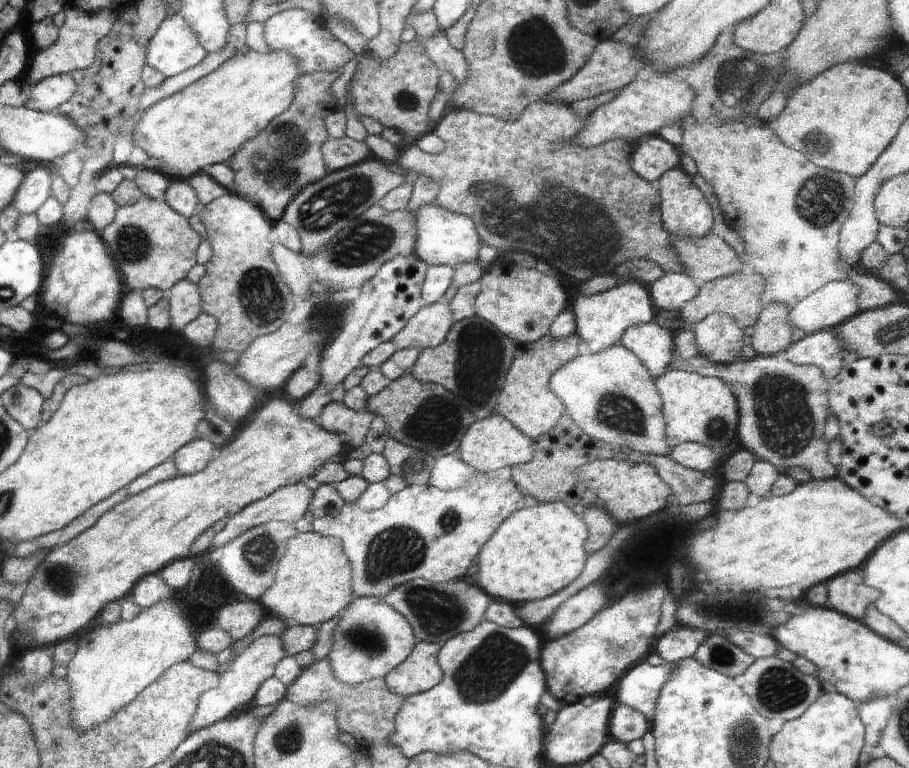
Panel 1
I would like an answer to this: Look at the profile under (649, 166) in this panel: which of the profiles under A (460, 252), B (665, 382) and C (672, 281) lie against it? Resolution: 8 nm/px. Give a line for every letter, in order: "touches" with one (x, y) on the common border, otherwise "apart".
A: touches (635, 172)
B: apart
C: apart

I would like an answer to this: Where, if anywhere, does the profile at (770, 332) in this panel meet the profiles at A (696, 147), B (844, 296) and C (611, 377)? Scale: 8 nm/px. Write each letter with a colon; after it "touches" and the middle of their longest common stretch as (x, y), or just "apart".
A: touches (777, 302)
B: touches (788, 319)
C: apart

